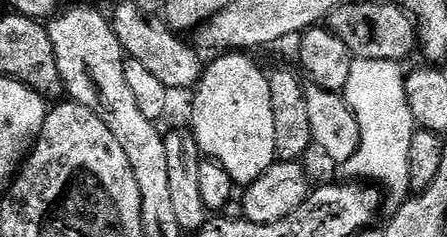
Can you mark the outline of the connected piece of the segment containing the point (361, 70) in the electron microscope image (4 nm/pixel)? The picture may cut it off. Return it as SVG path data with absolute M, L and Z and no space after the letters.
M354 59L351 66L351 78L347 78L347 86L344 90L345 101L355 114L359 122L359 150L343 165L348 179L353 182L372 182L383 189L387 197L390 209L396 210L410 199L409 183L411 182L411 138L415 131L411 106L407 106L407 94L405 93L406 69L395 60L359 60Z

